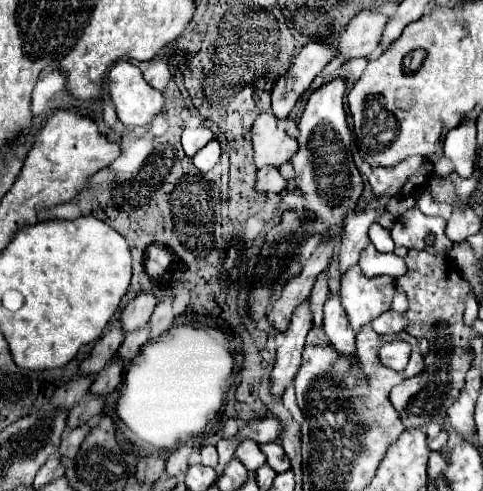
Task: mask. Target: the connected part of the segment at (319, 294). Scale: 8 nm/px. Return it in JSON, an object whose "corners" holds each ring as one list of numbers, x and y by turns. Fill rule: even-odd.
{"corners":[[320,273,310,295,310,311,314,315,312,327,322,327,322,307,326,299,328,299,328,281,326,281,326,273]]}

